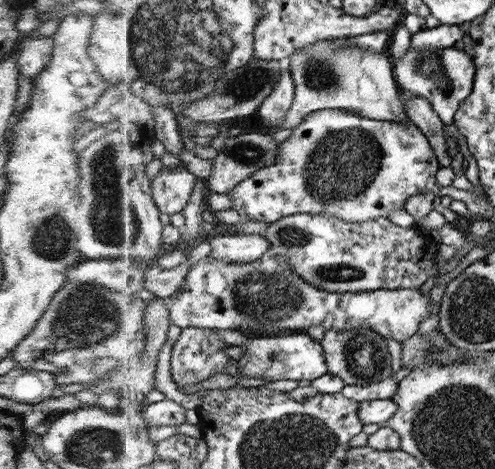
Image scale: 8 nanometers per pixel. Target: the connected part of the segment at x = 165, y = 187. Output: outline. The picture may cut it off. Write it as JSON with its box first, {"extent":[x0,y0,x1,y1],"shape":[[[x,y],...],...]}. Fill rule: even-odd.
{"extent":[153,165,199,215],"shape":[[[182,165],[175,169],[164,169],[161,176],[153,180],[153,193],[161,211],[168,215],[184,212],[193,198],[199,178]]]}

